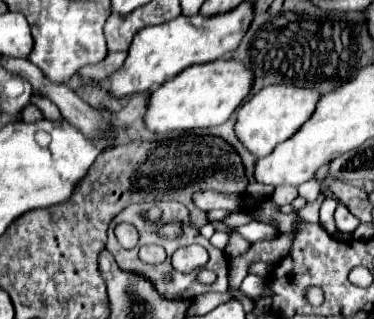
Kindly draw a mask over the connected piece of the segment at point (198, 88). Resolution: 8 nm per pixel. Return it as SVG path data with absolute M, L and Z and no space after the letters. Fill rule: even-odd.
M214 60L210 64L196 64L194 68L186 68L186 72L180 72L178 76L174 76L174 80L168 80L166 84L162 84L158 90L150 92L148 108L144 114L144 126L150 132L158 132L158 134L174 132L174 130L184 132L184 130L218 126L218 124L226 122L230 118L230 114L242 104L242 100L250 92L250 86L252 86L250 70L244 68L244 64L240 64L236 60Z

